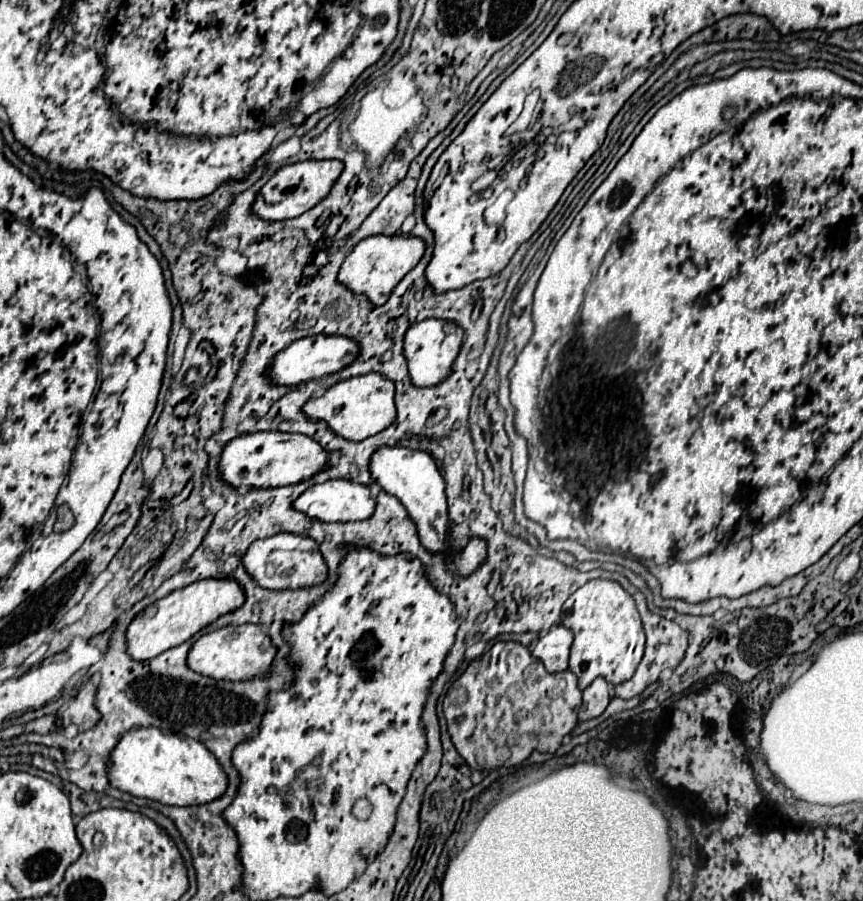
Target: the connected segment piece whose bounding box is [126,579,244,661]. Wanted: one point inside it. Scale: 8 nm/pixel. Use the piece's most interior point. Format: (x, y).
(171, 620)

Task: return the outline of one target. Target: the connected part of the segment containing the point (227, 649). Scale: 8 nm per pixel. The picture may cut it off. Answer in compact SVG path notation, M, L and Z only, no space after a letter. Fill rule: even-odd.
M252 623L234 625L234 627L226 625L222 629L216 629L216 631L210 631L198 637L198 641L188 651L186 665L204 677L244 681L244 679L266 675L274 655L276 655L276 647L272 645L270 637L258 625L252 625Z

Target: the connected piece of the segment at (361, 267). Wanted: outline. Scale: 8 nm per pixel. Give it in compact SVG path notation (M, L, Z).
M402 235L366 237L352 249L352 253L346 255L346 259L338 271L338 281L348 291L352 291L356 295L366 295L374 305L382 305L388 301L392 289L402 281L402 277L418 265L418 261L424 255L424 249L426 249L426 245L418 237L402 237Z

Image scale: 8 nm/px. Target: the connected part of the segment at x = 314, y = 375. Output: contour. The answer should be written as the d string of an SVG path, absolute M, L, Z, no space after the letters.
M314 335L314 337L304 337L298 339L294 343L290 343L290 347L282 349L278 355L274 355L270 367L266 369L266 377L272 385L298 385L310 379L320 379L324 375L332 375L340 369L344 369L346 365L350 365L358 355L358 345L348 339L348 337L326 337L326 335Z

